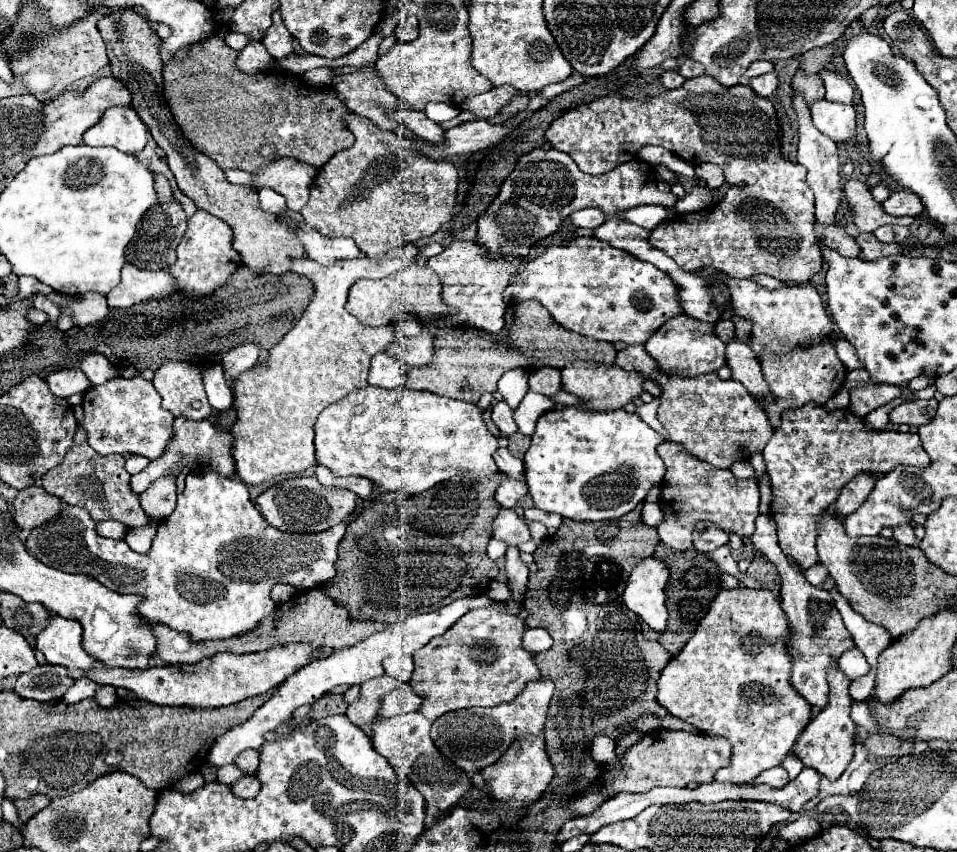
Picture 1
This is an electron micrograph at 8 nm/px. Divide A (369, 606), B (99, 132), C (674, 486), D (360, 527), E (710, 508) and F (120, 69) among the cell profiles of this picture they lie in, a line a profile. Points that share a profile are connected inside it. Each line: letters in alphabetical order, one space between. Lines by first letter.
A D
B
C E
F

